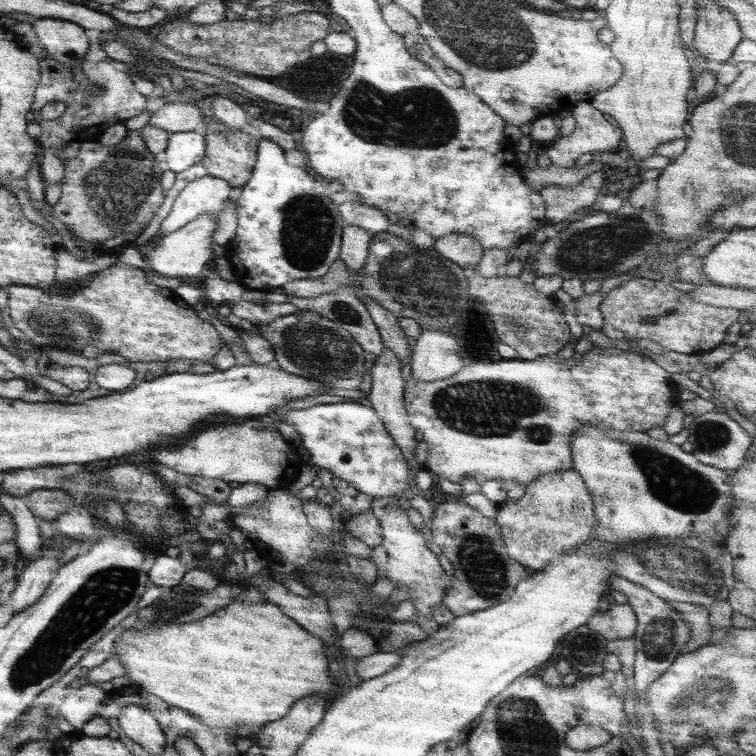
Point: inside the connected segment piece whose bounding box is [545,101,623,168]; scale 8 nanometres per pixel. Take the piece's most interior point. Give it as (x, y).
(593, 132)

